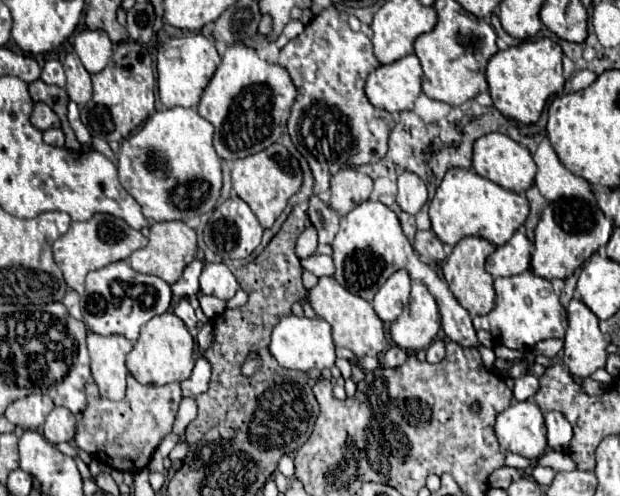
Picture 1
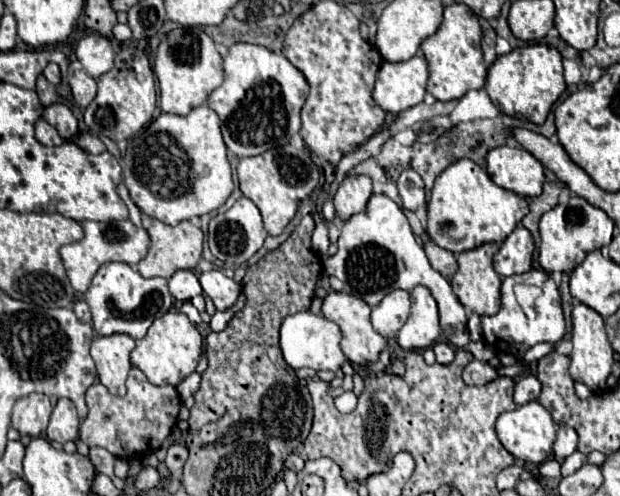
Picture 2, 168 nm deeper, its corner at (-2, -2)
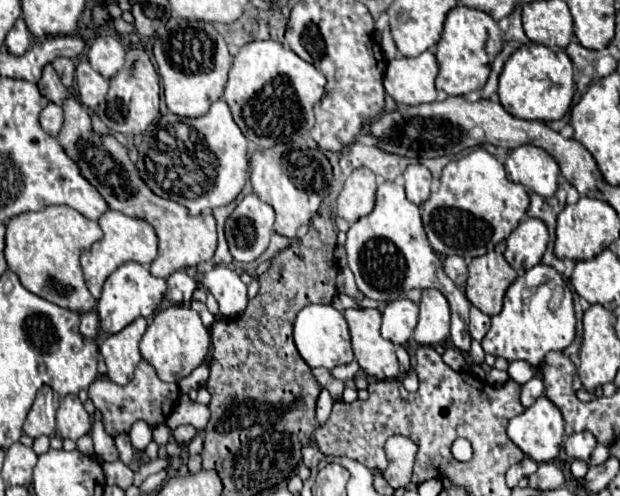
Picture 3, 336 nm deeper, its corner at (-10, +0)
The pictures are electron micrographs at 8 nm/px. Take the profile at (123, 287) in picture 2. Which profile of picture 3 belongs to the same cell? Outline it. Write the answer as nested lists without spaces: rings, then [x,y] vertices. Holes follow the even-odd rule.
[[[127,261],[123,265],[119,265],[107,277],[107,281],[103,285],[103,293],[97,301],[99,327],[105,333],[119,333],[121,329],[125,329],[129,323],[133,323],[139,317],[151,319],[159,311],[165,295],[167,295],[167,281],[165,279],[153,277],[147,267],[143,267],[135,261]]]

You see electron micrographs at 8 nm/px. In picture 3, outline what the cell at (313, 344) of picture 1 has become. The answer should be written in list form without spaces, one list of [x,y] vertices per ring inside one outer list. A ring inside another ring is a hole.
[[[307,305],[297,313],[295,327],[293,327],[293,337],[299,355],[309,367],[325,367],[333,369],[339,365],[347,365],[353,361],[353,351],[351,351],[351,337],[349,337],[349,327],[343,315],[333,307],[333,305]]]

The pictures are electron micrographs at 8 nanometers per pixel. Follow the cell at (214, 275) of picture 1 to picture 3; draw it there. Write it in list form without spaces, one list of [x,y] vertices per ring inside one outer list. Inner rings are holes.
[[[215,265],[209,271],[205,271],[203,287],[213,293],[213,297],[219,303],[219,311],[225,319],[237,319],[245,307],[247,307],[247,285],[239,279],[237,271]]]

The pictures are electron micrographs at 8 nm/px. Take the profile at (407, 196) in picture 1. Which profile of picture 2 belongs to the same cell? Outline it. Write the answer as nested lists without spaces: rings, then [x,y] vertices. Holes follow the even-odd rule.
[[[403,169],[403,173],[397,179],[397,189],[399,189],[399,197],[405,209],[417,211],[419,207],[425,205],[425,187],[417,171]]]

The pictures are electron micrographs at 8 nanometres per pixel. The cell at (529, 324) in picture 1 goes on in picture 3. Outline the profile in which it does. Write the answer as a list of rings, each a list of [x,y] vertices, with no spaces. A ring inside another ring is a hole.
[[[535,265],[515,279],[515,283],[507,289],[503,311],[491,317],[491,327],[483,337],[481,345],[485,353],[495,357],[505,357],[507,361],[523,359],[537,367],[545,353],[563,351],[575,339],[575,311],[573,311],[573,295],[565,285],[563,277],[549,265]],[[525,287],[537,287],[537,293],[531,297],[529,305],[523,305],[521,291]]]

